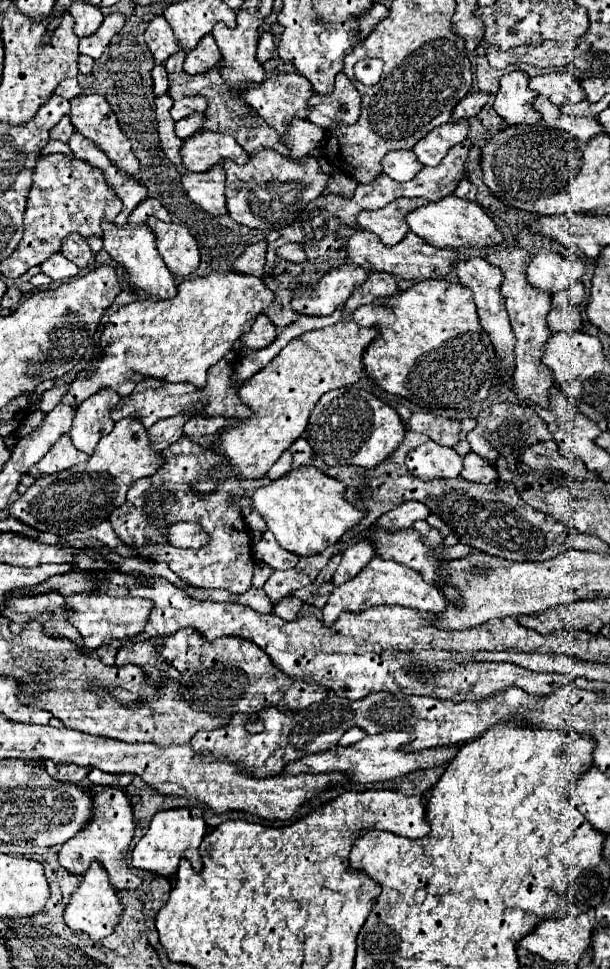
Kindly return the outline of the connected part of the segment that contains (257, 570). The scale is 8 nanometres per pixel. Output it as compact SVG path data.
M256 563L256 565L254 565L254 581L252 581L252 585L254 585L254 587L264 587L264 583L268 581L268 577L270 577L272 573L274 573L274 571L272 571L268 565Z

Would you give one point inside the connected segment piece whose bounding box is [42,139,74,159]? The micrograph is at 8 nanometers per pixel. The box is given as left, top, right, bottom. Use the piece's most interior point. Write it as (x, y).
(52, 146)

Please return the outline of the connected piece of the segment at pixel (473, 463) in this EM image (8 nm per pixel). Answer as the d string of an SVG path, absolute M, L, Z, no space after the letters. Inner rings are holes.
M472 451L464 457L464 469L462 469L460 475L464 479L476 481L476 483L490 483L490 481L498 479L496 469L492 469L492 465L488 461L484 461L482 457L478 457Z

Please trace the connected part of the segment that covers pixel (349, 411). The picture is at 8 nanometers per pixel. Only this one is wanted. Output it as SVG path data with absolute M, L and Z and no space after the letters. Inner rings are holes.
M358 387L332 389L320 397L310 413L304 439L326 465L358 465L372 469L382 463L404 439L406 427L388 403L380 401L374 393Z

